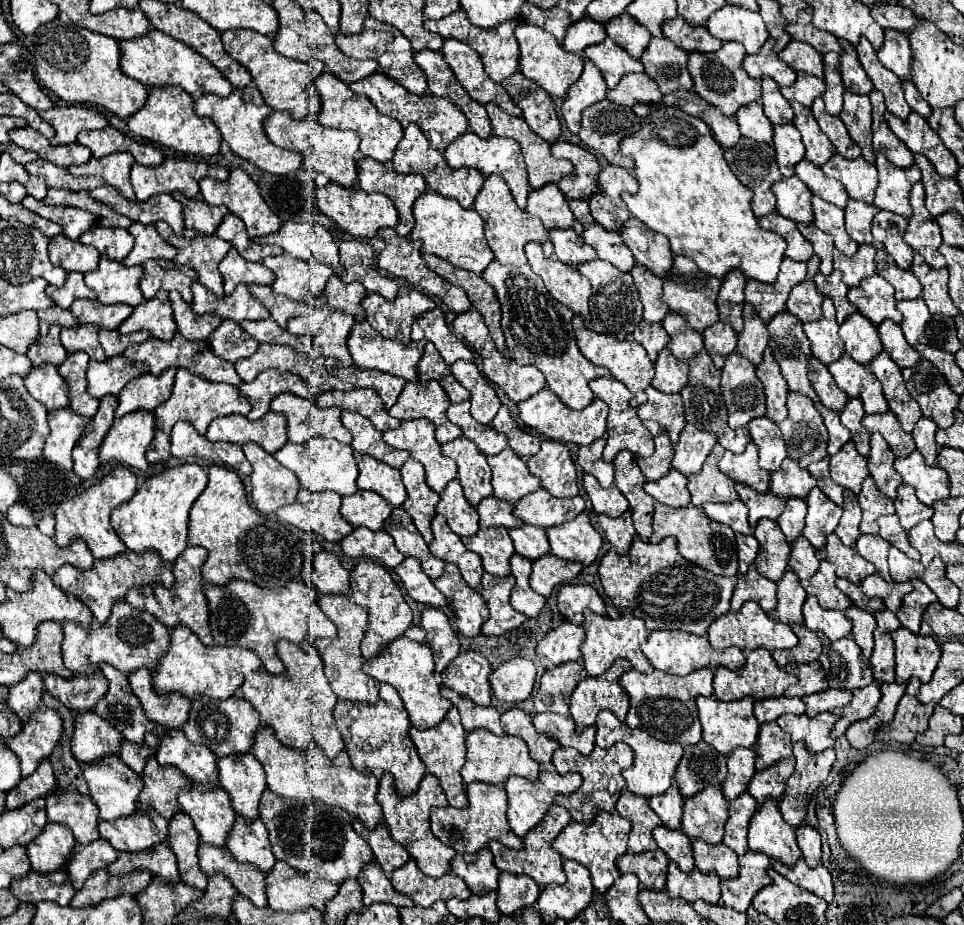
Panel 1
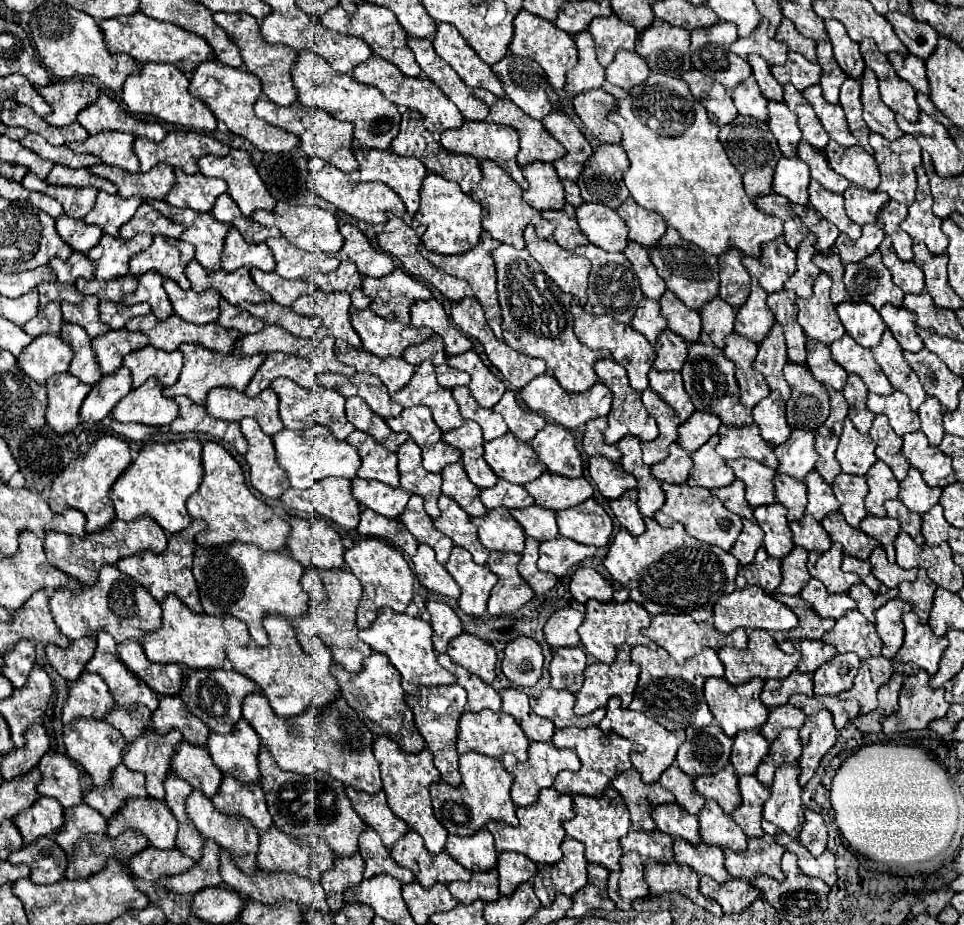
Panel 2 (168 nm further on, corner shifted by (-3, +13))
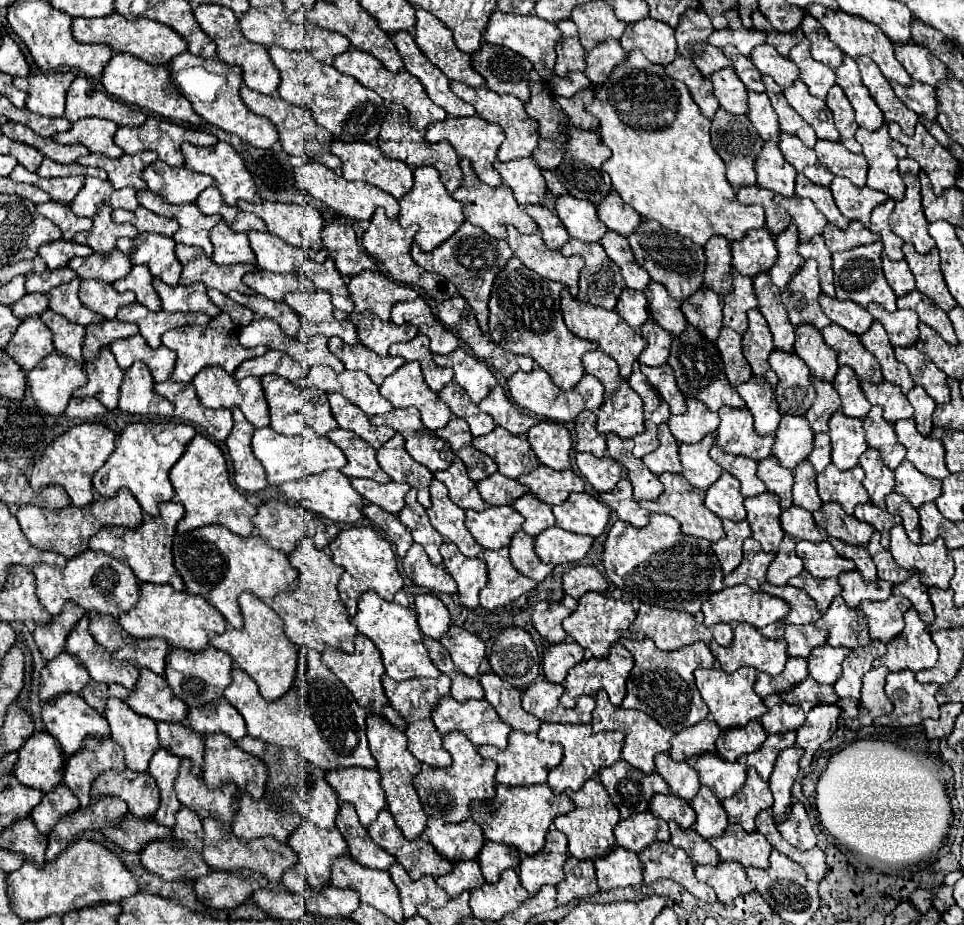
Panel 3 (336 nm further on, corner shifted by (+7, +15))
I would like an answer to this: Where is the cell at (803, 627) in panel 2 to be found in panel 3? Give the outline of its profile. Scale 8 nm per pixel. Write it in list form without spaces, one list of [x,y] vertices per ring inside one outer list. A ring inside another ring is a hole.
[[[764,582],[760,586],[760,590],[772,594],[772,596],[778,596],[790,604],[790,614],[784,618],[786,624],[814,624],[822,616],[816,608],[814,600],[806,592],[802,592],[794,586],[788,586],[788,584],[786,586],[772,586],[772,584]]]

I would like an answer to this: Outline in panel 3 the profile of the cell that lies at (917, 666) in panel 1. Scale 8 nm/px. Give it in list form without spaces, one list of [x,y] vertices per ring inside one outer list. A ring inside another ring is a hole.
[[[914,608],[904,614],[904,620],[904,630],[888,642],[888,650],[880,658],[880,664],[884,664],[890,672],[920,672],[932,668],[932,664],[938,660],[938,650],[930,638],[928,626],[918,618]]]

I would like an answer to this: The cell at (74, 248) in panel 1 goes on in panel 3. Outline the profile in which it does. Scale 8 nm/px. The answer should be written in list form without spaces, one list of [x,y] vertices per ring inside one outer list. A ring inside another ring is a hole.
[[[48,200],[44,204],[38,204],[36,210],[40,214],[44,214],[48,220],[52,220],[62,230],[64,240],[72,240],[76,232],[86,232],[92,228],[90,218],[74,216],[74,212],[70,210],[68,204],[58,204],[56,200]]]

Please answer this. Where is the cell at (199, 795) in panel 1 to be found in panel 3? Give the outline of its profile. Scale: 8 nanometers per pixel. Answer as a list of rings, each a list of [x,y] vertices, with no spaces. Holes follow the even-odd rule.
[[[158,722],[158,736],[160,746],[170,750],[180,758],[192,760],[192,772],[200,776],[202,760],[204,760],[204,736],[188,728],[186,724],[170,724]]]

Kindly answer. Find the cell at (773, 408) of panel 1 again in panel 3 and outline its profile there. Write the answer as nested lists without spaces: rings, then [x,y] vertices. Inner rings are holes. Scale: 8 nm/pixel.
[[[758,308],[748,312],[748,330],[742,336],[742,348],[754,376],[762,376],[772,386],[776,386],[776,374],[768,364],[768,356],[774,350],[772,334],[768,330],[766,318],[760,314]]]

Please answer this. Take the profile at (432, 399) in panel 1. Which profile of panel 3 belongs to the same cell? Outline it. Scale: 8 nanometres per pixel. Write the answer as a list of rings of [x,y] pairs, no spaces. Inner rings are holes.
[[[406,362],[398,372],[386,378],[380,386],[380,394],[390,400],[394,408],[418,408],[424,426],[432,432],[444,428],[452,418],[450,408],[426,386],[418,362]]]

